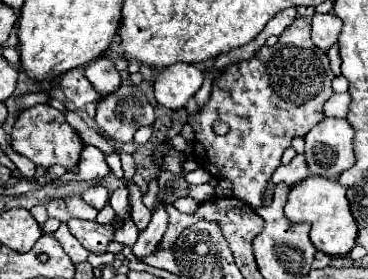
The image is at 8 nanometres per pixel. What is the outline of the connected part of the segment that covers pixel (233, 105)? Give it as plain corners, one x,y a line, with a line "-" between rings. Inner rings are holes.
297,16
275,46
263,46
249,62
225,68
213,86
211,100
199,110
199,116
189,118
195,130
195,162
215,178
227,178
233,184
233,196
259,210
267,182
281,166
281,156
291,140
305,136
323,120
323,104
333,96
333,78
327,54
311,42
309,20
-
215,120
229,124
225,136
213,132

